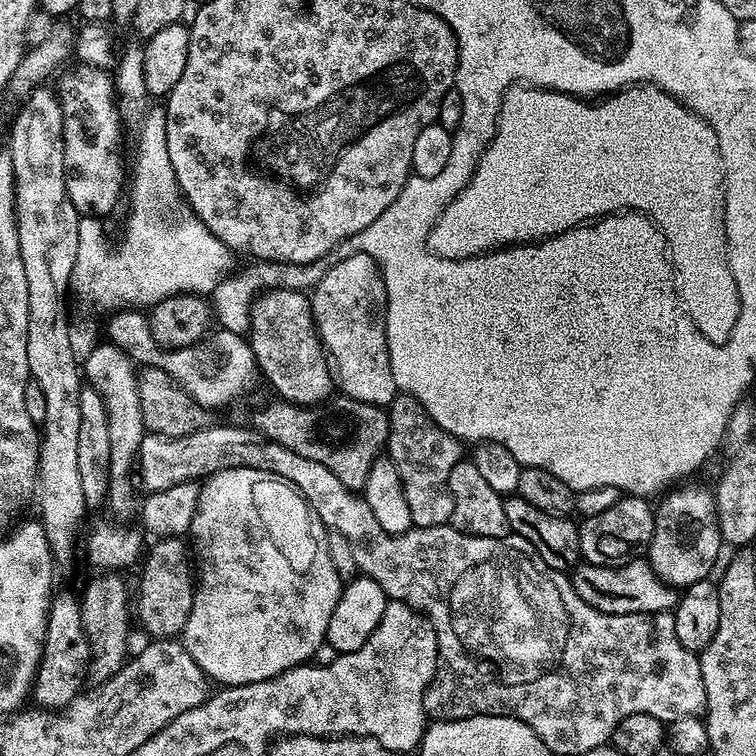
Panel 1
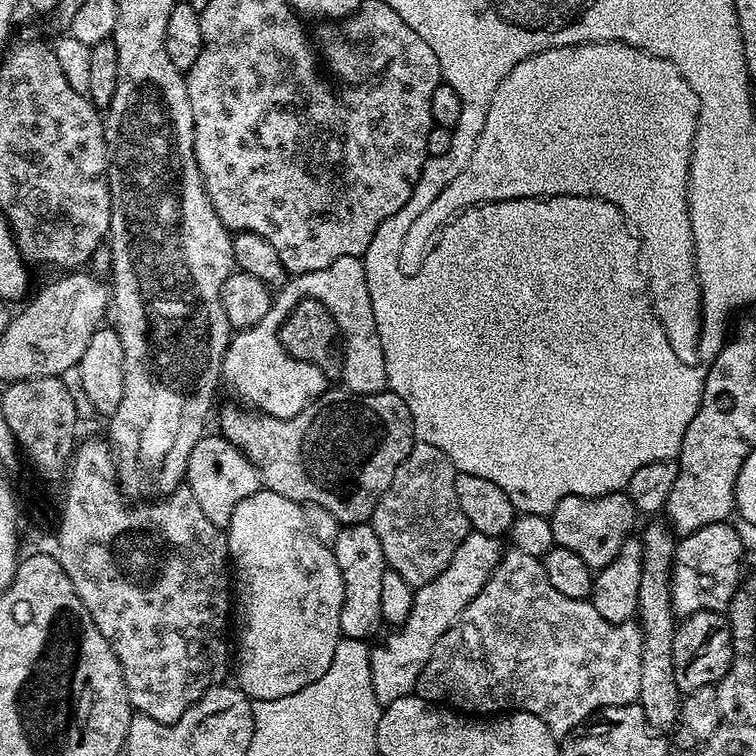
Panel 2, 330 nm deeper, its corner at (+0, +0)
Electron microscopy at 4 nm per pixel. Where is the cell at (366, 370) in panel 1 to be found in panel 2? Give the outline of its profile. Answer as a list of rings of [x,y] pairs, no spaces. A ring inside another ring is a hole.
[[[347,256],[346,258],[338,258],[334,262],[330,262],[330,266],[326,266],[322,270],[314,270],[313,272],[302,272],[293,275],[291,279],[285,283],[284,287],[275,293],[270,310],[266,310],[266,318],[262,318],[262,322],[258,322],[249,328],[241,328],[228,341],[228,349],[224,355],[224,361],[220,367],[220,375],[223,383],[228,383],[228,388],[233,392],[235,399],[241,405],[254,408],[258,412],[265,412],[274,418],[294,418],[294,414],[298,414],[312,400],[316,400],[323,392],[328,391],[333,386],[339,386],[347,391],[362,394],[374,394],[375,392],[383,392],[388,388],[386,361],[382,354],[382,344],[378,338],[378,330],[375,329],[374,309],[370,302],[370,290],[366,286],[366,270],[364,269],[364,261],[359,256]]]

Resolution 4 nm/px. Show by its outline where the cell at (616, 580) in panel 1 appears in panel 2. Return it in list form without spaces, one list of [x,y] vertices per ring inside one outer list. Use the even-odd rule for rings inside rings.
[[[731,523],[702,526],[702,530],[691,532],[677,543],[676,553],[672,559],[672,610],[677,617],[683,618],[695,612],[724,612],[730,598],[734,598],[737,586],[740,585],[742,573],[740,563],[746,557],[746,550],[738,538]]]

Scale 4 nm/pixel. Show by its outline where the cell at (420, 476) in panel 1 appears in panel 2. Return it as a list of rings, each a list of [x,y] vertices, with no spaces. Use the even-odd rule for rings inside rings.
[[[415,443],[410,454],[398,466],[390,486],[382,494],[378,506],[371,518],[374,534],[378,534],[378,542],[382,542],[384,563],[393,572],[397,572],[406,582],[418,589],[426,582],[430,582],[450,562],[454,550],[468,537],[470,531],[466,514],[462,514],[462,506],[458,506],[456,493],[456,467],[438,450],[429,444]]]

